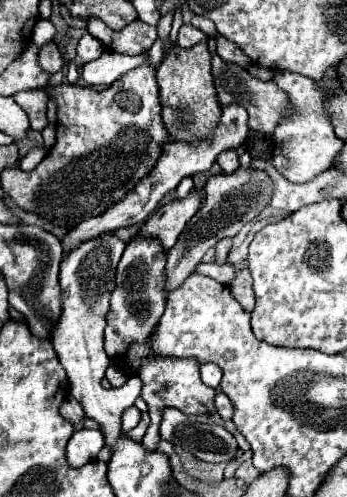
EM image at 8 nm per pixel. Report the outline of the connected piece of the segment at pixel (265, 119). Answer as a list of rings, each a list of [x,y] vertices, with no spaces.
[[[217,54],[213,56],[213,78],[215,78],[215,88],[217,88],[217,96],[221,106],[227,104],[241,104],[247,108],[249,112],[249,128],[263,132],[263,134],[273,134],[273,128],[277,128],[279,120],[283,120],[283,116],[291,116],[291,112],[295,112],[295,108],[291,108],[291,100],[287,100],[287,92],[279,90],[273,80],[271,82],[263,82],[253,78],[245,68],[231,64],[231,62],[223,62]]]

